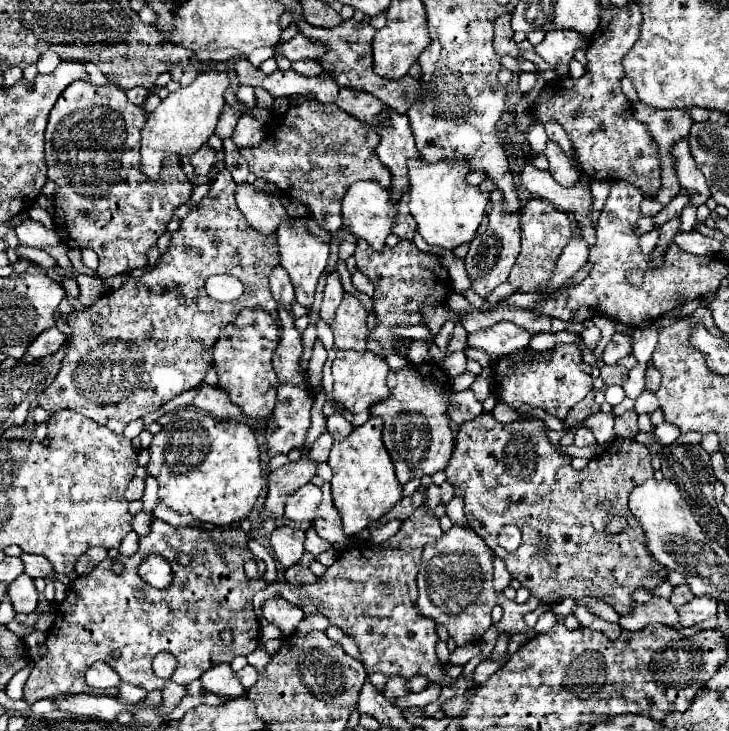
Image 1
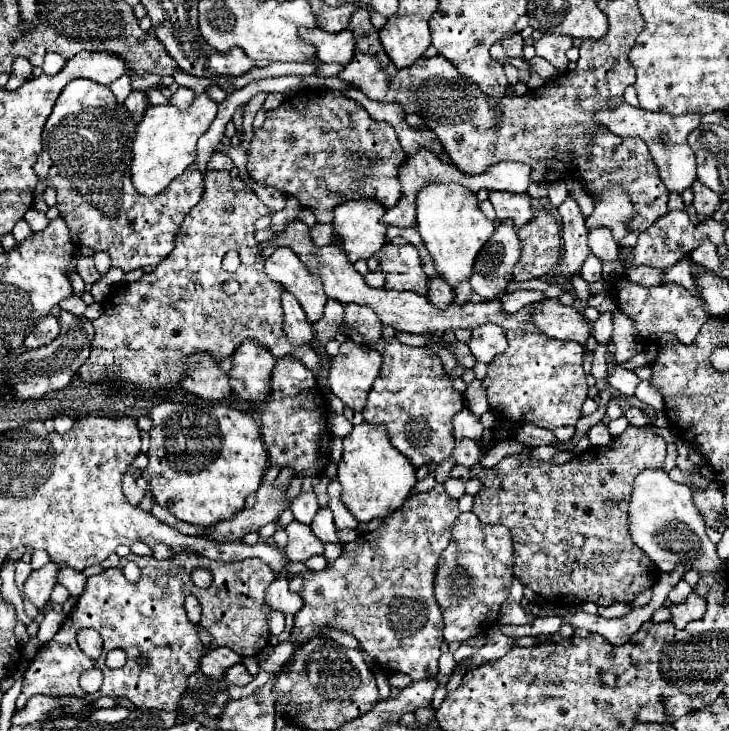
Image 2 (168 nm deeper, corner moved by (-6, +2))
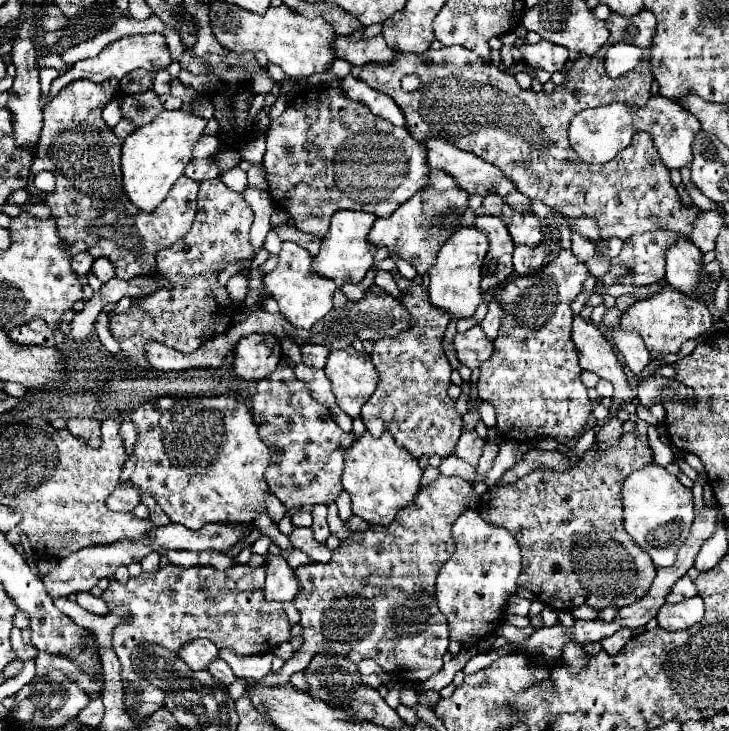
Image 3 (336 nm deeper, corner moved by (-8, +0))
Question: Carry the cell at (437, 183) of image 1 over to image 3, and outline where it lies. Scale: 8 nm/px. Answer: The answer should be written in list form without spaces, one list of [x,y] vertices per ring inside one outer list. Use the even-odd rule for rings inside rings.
[[[458,227],[452,237],[442,245],[436,265],[430,269],[430,289],[428,301],[452,315],[454,319],[472,319],[478,305],[482,303],[480,289],[480,267],[488,251],[488,239],[474,227]]]

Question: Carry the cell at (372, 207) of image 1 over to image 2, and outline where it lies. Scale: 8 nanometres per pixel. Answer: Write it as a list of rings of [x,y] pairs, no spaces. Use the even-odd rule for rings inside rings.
[[[368,197],[344,201],[342,205],[338,205],[334,209],[334,223],[332,225],[334,225],[336,235],[342,239],[342,245],[340,245],[342,251],[346,251],[346,255],[352,263],[358,259],[368,259],[370,255],[378,253],[382,249],[382,245],[386,243],[388,225],[380,221],[384,213],[386,213],[386,207],[378,199],[368,199]]]

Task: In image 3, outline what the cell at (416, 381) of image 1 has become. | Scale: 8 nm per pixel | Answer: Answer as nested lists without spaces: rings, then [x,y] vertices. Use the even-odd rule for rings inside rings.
[[[422,285],[410,287],[402,295],[402,305],[410,313],[412,323],[396,337],[374,343],[372,363],[380,373],[380,383],[362,407],[360,419],[374,437],[379,437],[384,429],[390,431],[396,443],[406,447],[414,457],[448,457],[454,453],[462,433],[462,417],[456,413],[456,401],[446,393],[452,367],[442,349],[442,335],[450,317],[428,303],[428,289]]]

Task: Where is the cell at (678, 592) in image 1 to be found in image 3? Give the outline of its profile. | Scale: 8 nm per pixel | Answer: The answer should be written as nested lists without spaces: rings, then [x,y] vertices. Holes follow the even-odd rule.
[[[684,575],[680,581],[674,583],[674,587],[670,589],[670,593],[666,595],[666,601],[668,603],[678,603],[682,599],[688,599],[688,597],[696,597],[698,591],[696,591],[696,585],[692,583],[692,579],[688,575]]]

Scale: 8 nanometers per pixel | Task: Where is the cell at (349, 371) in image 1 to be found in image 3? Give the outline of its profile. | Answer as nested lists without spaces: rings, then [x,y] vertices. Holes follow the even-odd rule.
[[[340,349],[328,355],[324,371],[332,381],[332,393],[338,407],[348,417],[356,419],[378,385],[378,371],[370,355],[354,349]]]

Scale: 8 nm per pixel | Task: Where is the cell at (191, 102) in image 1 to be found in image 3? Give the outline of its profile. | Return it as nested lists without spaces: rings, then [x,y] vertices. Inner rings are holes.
[[[164,111],[160,117],[140,129],[136,129],[122,143],[120,167],[122,185],[128,199],[144,213],[152,213],[168,195],[184,167],[192,161],[192,147],[202,137],[206,121],[186,111]]]

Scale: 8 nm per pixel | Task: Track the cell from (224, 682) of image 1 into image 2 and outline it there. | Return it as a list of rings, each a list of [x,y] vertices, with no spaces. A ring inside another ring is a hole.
[[[218,647],[218,649],[210,651],[208,655],[204,655],[204,659],[200,663],[200,669],[210,679],[224,679],[226,671],[240,661],[242,661],[242,657],[238,653],[230,651],[228,647]]]

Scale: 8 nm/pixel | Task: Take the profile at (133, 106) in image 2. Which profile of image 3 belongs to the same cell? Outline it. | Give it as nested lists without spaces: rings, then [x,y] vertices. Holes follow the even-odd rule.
[[[122,119],[114,129],[112,129],[114,133],[116,133],[116,137],[120,139],[120,143],[134,131],[134,125],[132,125],[132,121],[128,121],[128,119]]]

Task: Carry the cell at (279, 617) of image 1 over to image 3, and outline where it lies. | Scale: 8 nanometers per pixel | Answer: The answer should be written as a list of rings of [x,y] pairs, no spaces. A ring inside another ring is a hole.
[[[268,555],[266,557],[266,585],[264,585],[264,597],[266,601],[294,601],[298,589],[298,581],[294,577],[294,571],[286,563],[282,555]]]

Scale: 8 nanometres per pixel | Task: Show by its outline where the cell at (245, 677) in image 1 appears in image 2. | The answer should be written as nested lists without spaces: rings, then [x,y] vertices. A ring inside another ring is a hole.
[[[238,663],[238,665],[230,667],[230,671],[226,673],[226,681],[230,685],[240,685],[242,687],[242,685],[248,685],[252,681],[252,675],[248,673],[248,669],[242,663]]]

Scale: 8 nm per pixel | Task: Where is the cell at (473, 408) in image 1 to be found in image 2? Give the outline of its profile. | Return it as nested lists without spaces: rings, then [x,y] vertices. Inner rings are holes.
[[[464,407],[460,413],[454,415],[454,437],[462,439],[480,439],[484,433],[484,425],[478,415],[474,415],[468,407]]]

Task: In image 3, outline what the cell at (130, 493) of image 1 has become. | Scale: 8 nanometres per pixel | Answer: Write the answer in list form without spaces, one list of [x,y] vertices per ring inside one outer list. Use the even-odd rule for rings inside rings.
[[[128,483],[116,487],[116,491],[106,499],[108,509],[112,511],[132,511],[140,503],[140,491]]]

